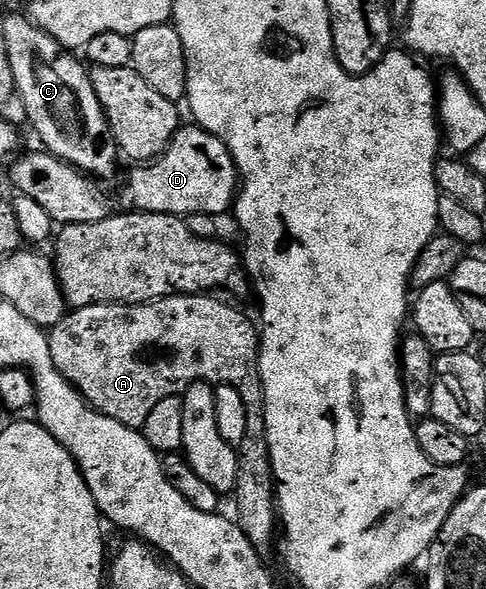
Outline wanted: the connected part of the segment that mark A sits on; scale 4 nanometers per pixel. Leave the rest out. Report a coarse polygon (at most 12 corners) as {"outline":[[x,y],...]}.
{"outline":[[224,298],[70,310],[51,357],[144,428],[196,383],[239,389],[236,522],[279,531],[258,328]]}

